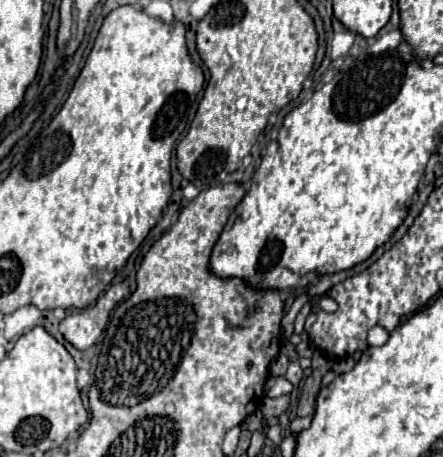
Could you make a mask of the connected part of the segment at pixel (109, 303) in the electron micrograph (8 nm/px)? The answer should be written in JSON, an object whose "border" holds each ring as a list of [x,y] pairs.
{"border":[[[125,282],[109,286],[95,306],[67,314],[59,324],[59,332],[79,350],[91,348],[107,328],[113,308],[129,295],[130,289]]]}

